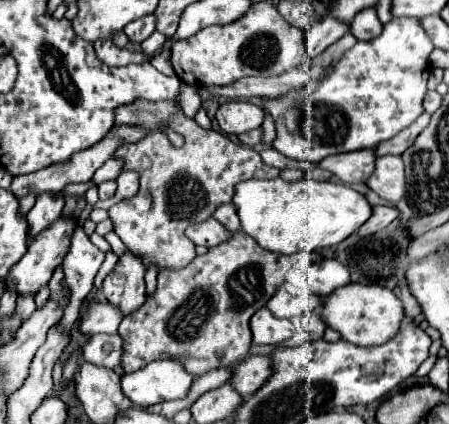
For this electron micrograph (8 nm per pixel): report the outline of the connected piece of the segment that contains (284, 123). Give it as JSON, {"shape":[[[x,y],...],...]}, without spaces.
{"shape":[[[393,18],[383,26],[383,32],[377,38],[369,42],[357,42],[327,78],[309,82],[305,88],[289,92],[281,98],[265,100],[265,110],[275,118],[277,124],[277,138],[273,142],[273,148],[287,158],[317,164],[325,156],[361,148],[375,148],[379,142],[393,138],[395,134],[399,134],[399,130],[405,130],[415,122],[415,118],[419,118],[419,114],[423,114],[431,50],[433,44],[417,18]]]}

